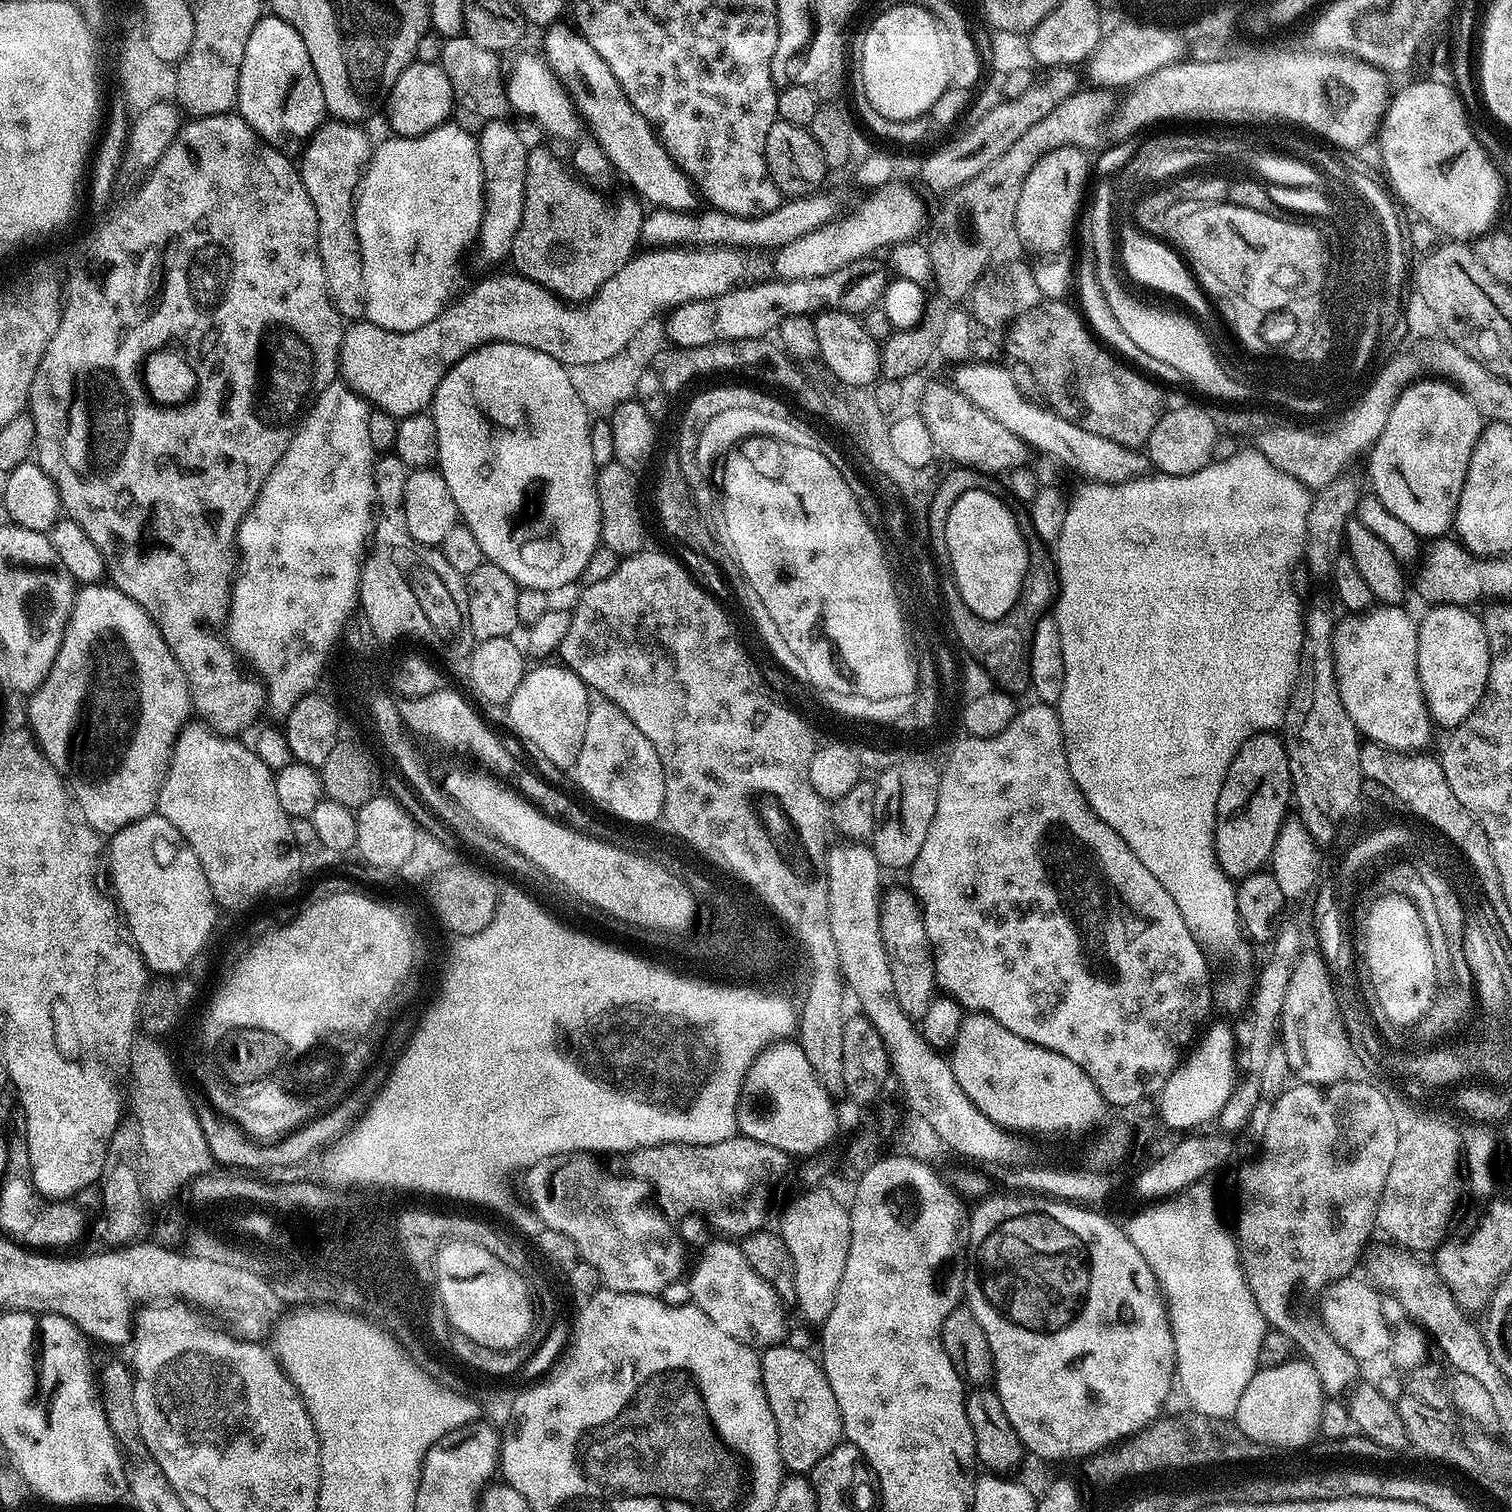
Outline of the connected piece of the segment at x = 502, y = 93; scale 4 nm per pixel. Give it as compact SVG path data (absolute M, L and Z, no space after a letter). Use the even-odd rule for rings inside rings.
M466 35L449 36L444 40L438 63L446 74L446 78L450 78L450 86L452 87L451 119L462 130L478 134L490 120L503 120L509 115L508 93L505 79L502 77L502 68L500 72L500 60L501 57L497 53L482 50L482 46L478 46L478 42L474 42Z

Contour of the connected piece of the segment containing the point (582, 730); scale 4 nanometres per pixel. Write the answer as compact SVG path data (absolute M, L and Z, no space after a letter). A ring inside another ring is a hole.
M559 663L548 664L545 668L525 671L518 690L514 690L514 698L506 706L508 720L512 728L532 748L537 748L556 768L575 769L576 759L582 750L582 738L586 738L586 718L590 707L590 690L578 679L569 668Z

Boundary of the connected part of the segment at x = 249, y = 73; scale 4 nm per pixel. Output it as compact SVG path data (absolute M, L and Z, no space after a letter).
M261 15L254 30L250 30L238 78L236 108L238 115L266 143L281 150L299 149L307 144L325 122L322 82L318 82L318 74L314 74L314 62L310 62L310 53L302 38L298 38L298 30L282 22L282 18Z

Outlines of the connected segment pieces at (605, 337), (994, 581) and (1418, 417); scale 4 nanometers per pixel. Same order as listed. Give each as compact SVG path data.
M656 246L644 251L648 252L640 250L633 254L626 266L622 266L622 270L618 270L618 274L610 278L610 282L602 285L598 294L587 301L586 306L569 306L553 292L548 292L526 277L511 274L512 276L488 276L485 280L478 281L465 296L457 295L442 310L442 314L438 314L438 318L430 318L430 322L426 322L426 326L418 330L391 332L377 324L349 323L340 343L339 375L343 383L353 388L359 396L363 396L369 405L386 410L397 418L412 416L415 412L425 411L431 405L444 375L466 354L484 344L506 342L530 346L534 350L542 350L542 354L550 354L550 358L565 366L601 362L608 356L613 357L613 352L617 352L655 310L659 309L664 314L680 304L718 298L731 292L733 288L741 287L749 279L749 253L738 248Z
M970 490L950 506L950 518L946 518L942 529L944 544L948 547L948 560L952 563L950 575L956 579L956 589L969 612L981 620L1000 620L1012 611L1020 596L1024 575L1028 569L1028 547L1018 530L1018 522L1012 509L994 494L982 490Z
M1420 380L1408 385L1401 392L1400 397L1394 402L1394 406L1390 410L1390 418L1386 418L1386 430L1382 430L1382 434L1377 438L1376 443L1372 445L1367 453L1366 461L1368 460L1368 476L1372 479L1371 491L1382 502L1382 506L1386 506L1386 510L1390 510L1390 514L1394 514L1394 518L1399 518L1400 521L1406 522L1406 526L1410 526L1410 530L1414 530L1414 534L1421 538L1440 538L1445 535L1444 532L1453 527L1456 523L1456 511L1458 510L1458 502L1462 494L1462 486L1466 482L1466 474L1470 466L1470 458L1474 454L1476 443L1480 441L1480 436L1483 434L1486 427L1486 418L1478 410L1478 406L1474 406L1471 398L1464 393L1455 383L1444 380Z

